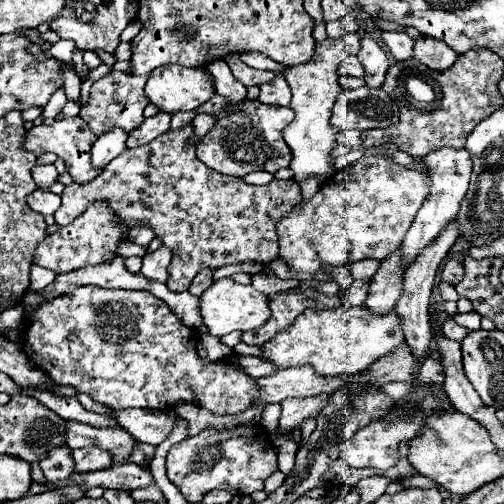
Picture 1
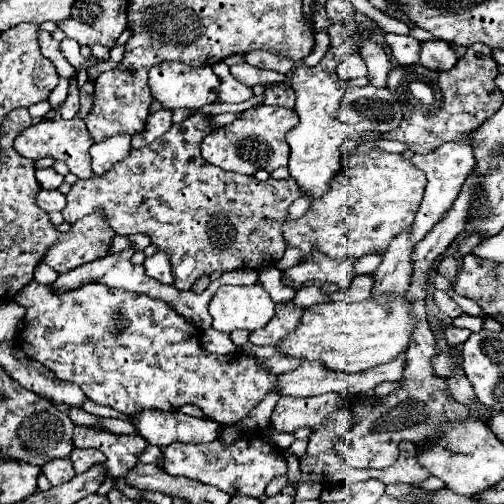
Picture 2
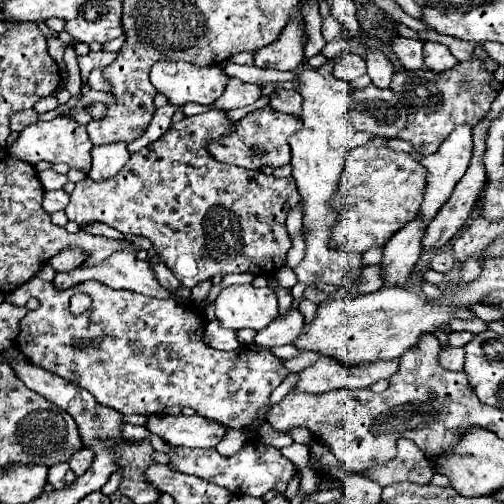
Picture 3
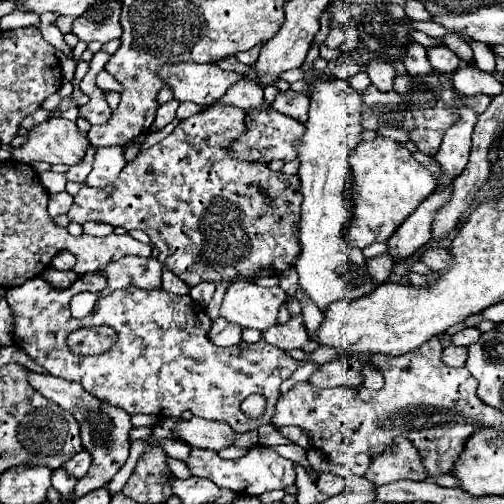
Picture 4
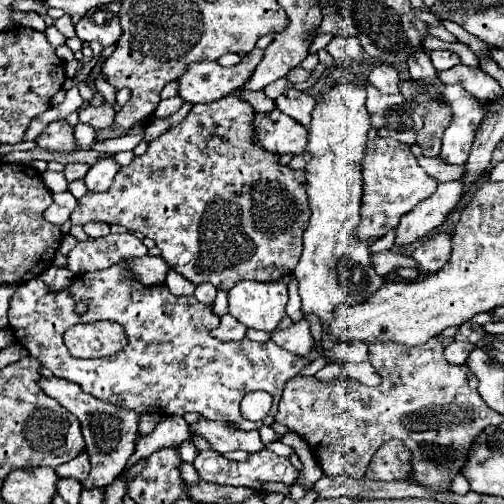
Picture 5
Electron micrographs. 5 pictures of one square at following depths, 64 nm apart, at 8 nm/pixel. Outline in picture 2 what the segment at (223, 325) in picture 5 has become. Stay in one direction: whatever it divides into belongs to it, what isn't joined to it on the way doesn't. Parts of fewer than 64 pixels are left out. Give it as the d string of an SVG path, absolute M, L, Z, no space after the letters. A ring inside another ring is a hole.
M212 326L202 332L200 344L204 344L204 350L216 352L216 354L232 354L232 352L238 350L238 346L232 342L228 332L218 332Z

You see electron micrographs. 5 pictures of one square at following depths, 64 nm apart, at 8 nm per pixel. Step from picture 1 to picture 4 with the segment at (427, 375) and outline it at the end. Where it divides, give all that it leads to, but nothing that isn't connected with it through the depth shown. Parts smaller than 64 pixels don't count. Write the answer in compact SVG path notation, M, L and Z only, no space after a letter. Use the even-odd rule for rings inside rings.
M452 344L452 346L444 348L444 352L442 352L442 360L444 360L448 366L454 366L454 368L464 366L466 358L468 358L468 348L466 348L466 346L454 346L454 344Z

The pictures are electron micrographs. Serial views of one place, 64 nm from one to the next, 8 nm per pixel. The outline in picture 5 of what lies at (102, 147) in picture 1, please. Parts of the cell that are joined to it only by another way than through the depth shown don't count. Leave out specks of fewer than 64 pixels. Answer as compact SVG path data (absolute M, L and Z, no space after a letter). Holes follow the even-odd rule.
M98 160L90 170L88 174L84 176L84 182L88 186L90 192L106 192L114 180L118 172L118 166L112 162L112 160Z

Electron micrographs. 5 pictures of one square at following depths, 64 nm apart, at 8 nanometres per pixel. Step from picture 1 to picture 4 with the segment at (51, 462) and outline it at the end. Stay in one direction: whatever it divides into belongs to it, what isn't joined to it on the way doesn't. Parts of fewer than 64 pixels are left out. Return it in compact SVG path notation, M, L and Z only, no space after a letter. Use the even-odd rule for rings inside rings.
M62 468L54 470L52 474L52 486L62 494L62 498L66 500L72 500L72 494L74 494L74 486L76 486L76 478L74 476L68 476Z

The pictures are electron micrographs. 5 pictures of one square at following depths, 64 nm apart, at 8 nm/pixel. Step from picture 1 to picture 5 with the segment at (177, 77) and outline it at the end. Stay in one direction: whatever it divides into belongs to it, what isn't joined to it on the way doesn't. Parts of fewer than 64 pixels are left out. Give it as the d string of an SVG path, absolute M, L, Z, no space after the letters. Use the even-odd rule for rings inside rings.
M254 48L252 52L244 54L240 64L224 68L218 62L198 62L188 66L188 72L180 76L178 94L190 102L214 102L222 96L232 94L238 90L254 72L258 62L262 60L264 50Z

